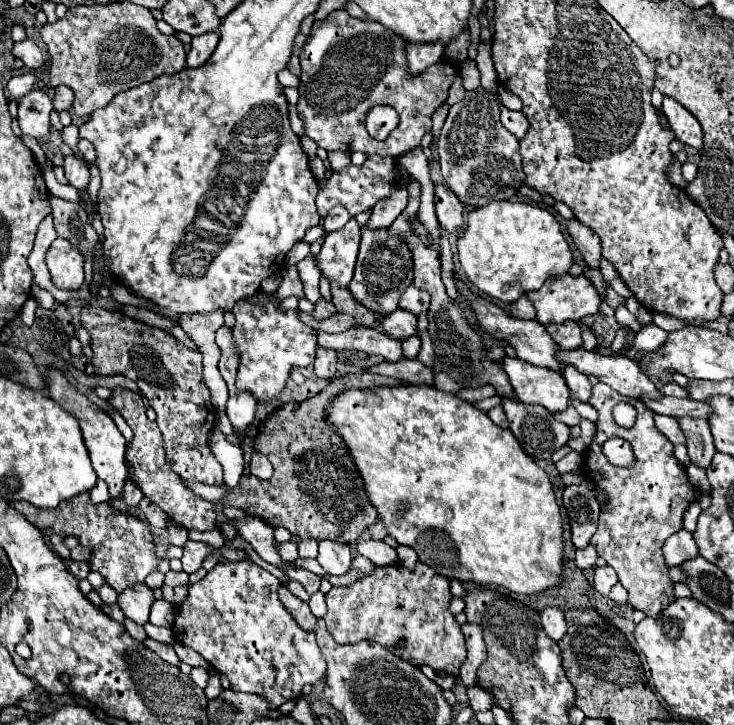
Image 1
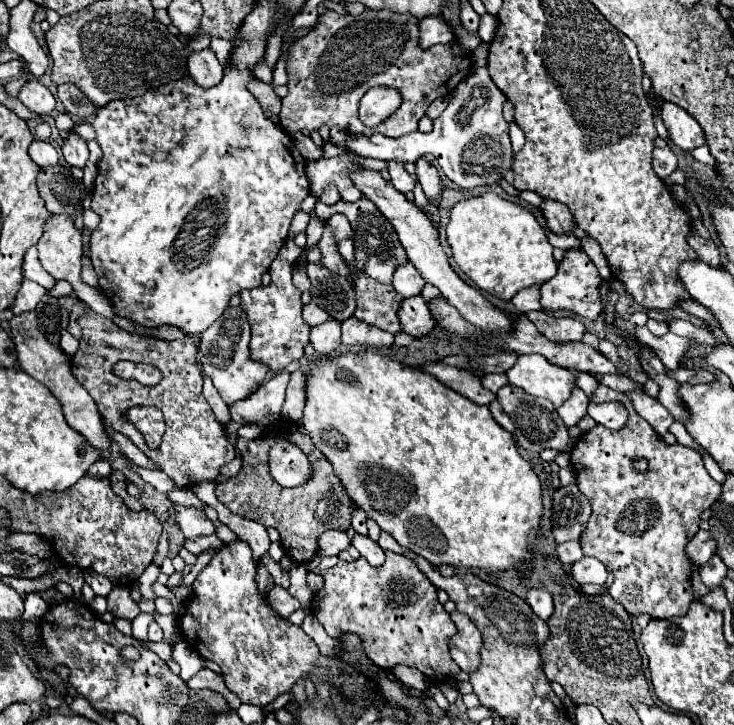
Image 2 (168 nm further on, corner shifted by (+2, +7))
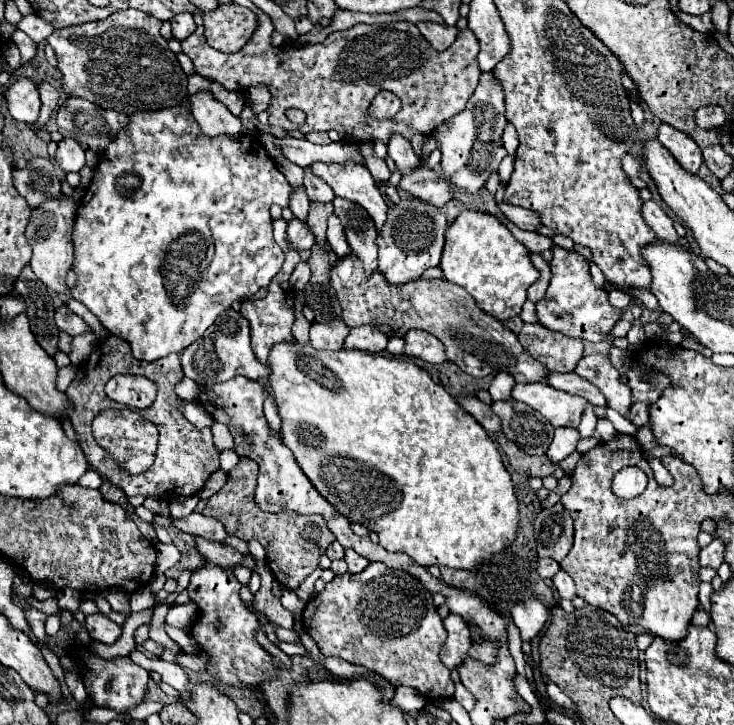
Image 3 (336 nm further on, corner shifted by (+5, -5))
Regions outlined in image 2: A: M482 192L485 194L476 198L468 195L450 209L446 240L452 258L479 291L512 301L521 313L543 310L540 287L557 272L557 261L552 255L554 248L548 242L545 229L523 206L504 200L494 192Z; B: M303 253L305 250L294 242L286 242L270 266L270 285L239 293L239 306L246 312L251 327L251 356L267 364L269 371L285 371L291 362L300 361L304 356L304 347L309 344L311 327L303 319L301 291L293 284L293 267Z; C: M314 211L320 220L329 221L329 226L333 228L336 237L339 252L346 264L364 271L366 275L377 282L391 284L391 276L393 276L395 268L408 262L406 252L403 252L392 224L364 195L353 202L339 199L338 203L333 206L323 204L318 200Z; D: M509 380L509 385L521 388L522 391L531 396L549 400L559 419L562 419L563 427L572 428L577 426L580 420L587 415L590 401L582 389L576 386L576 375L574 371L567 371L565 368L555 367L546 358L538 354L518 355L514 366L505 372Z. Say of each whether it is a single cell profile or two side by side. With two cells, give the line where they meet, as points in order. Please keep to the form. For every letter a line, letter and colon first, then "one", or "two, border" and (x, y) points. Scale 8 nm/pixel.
A: two, border (541, 283), (537, 282), (520, 289), (511, 298), (512, 300)
B: one
C: two, border (328, 219), (334, 212), (339, 212), (349, 222), (353, 234), (354, 266)
D: two, border (575, 385), (570, 392), (569, 398), (556, 409)

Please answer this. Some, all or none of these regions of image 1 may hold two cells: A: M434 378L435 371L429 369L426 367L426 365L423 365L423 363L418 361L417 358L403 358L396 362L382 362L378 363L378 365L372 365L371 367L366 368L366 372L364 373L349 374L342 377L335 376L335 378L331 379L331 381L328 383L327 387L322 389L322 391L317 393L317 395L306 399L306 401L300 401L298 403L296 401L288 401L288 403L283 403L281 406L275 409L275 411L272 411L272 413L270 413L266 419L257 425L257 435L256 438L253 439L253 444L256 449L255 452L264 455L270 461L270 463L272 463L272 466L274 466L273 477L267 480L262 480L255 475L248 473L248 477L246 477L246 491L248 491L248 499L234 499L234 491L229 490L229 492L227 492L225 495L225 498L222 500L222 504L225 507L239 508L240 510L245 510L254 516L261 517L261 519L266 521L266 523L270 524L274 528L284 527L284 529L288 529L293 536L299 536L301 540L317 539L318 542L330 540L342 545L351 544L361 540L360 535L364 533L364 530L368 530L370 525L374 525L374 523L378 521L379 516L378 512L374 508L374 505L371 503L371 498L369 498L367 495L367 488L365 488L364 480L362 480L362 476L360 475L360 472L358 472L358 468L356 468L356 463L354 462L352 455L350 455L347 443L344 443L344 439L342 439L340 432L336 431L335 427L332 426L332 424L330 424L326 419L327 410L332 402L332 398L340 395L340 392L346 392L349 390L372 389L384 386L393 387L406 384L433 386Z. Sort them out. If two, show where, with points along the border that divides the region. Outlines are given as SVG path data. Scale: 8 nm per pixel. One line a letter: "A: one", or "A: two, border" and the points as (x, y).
A: two, border (366, 372), (403, 379), (407, 383)

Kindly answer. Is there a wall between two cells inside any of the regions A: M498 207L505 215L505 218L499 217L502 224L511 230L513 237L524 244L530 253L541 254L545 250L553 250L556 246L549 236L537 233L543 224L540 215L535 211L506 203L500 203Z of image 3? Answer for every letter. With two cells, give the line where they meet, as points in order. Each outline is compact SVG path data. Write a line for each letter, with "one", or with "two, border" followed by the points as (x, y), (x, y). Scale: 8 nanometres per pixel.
A: two, border (505, 218), (521, 229), (536, 232)

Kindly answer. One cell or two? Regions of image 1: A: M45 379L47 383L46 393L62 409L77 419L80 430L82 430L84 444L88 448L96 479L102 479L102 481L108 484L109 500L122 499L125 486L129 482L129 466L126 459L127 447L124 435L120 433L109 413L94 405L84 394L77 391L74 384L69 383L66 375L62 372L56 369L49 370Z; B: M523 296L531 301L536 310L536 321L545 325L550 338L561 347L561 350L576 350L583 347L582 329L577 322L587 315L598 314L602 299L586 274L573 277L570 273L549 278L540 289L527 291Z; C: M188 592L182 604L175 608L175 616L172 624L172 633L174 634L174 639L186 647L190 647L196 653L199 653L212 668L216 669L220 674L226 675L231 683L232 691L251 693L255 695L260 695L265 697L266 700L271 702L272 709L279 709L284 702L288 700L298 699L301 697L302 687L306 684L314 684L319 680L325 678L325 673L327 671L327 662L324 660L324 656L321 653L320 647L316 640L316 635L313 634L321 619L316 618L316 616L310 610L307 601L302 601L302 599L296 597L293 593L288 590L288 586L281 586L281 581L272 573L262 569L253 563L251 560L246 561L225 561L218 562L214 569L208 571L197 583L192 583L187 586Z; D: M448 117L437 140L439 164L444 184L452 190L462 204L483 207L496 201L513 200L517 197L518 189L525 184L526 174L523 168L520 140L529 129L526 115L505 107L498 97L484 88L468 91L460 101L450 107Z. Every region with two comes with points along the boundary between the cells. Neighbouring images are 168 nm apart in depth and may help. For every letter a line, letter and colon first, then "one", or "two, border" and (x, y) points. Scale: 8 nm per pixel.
A: one
B: two, border (576, 322), (574, 320), (564, 320), (558, 323), (550, 322), (545, 325)
C: two, border (280, 585), (278, 598), (283, 606), (304, 629), (312, 632)
D: two, border (499, 101), (498, 107), (501, 123), (519, 140)

